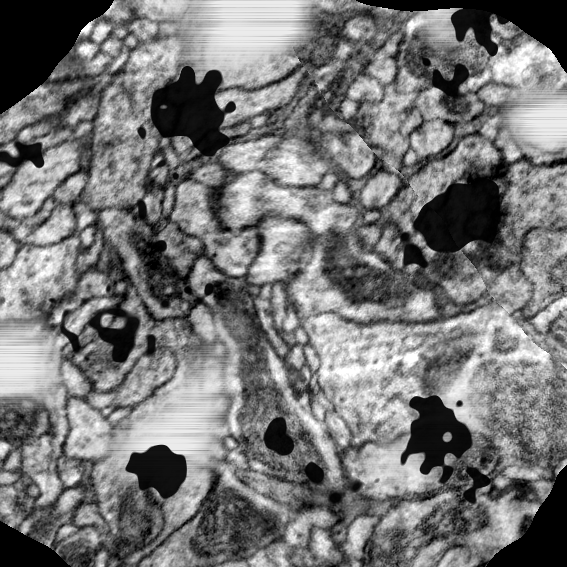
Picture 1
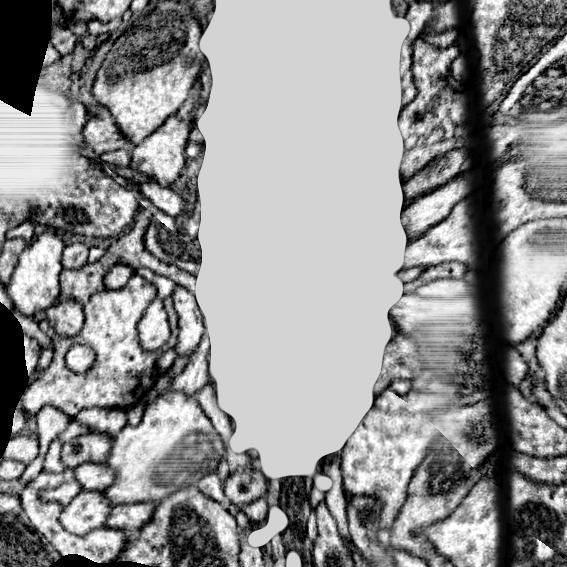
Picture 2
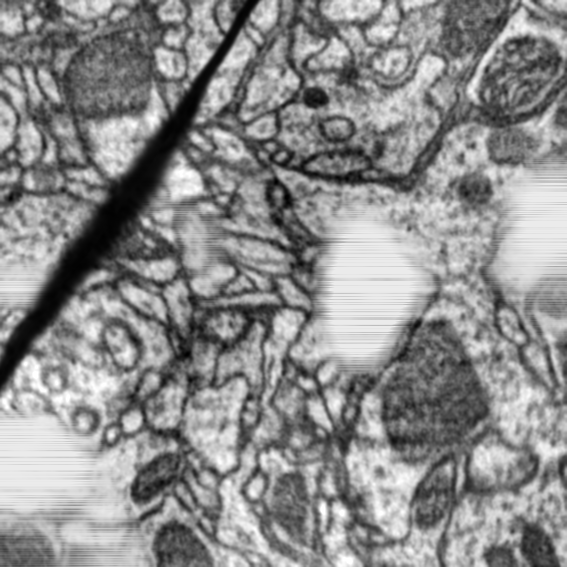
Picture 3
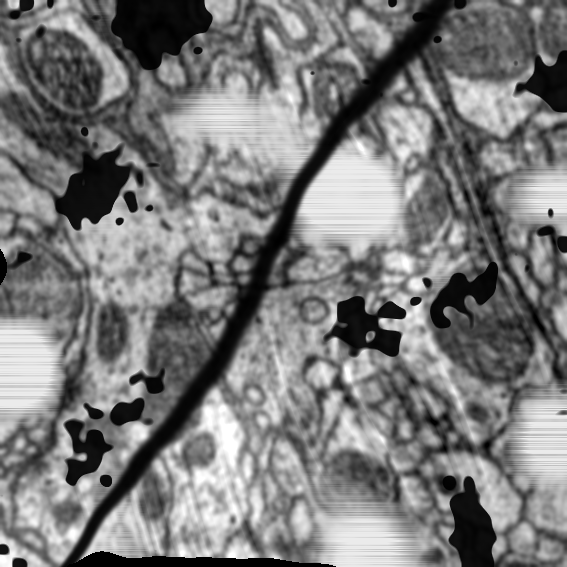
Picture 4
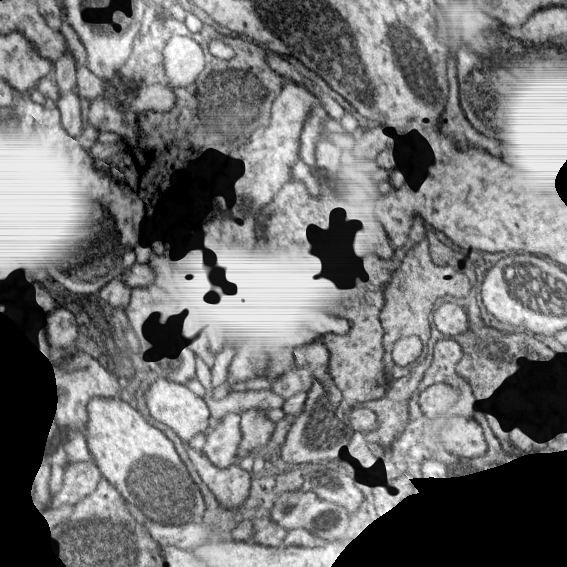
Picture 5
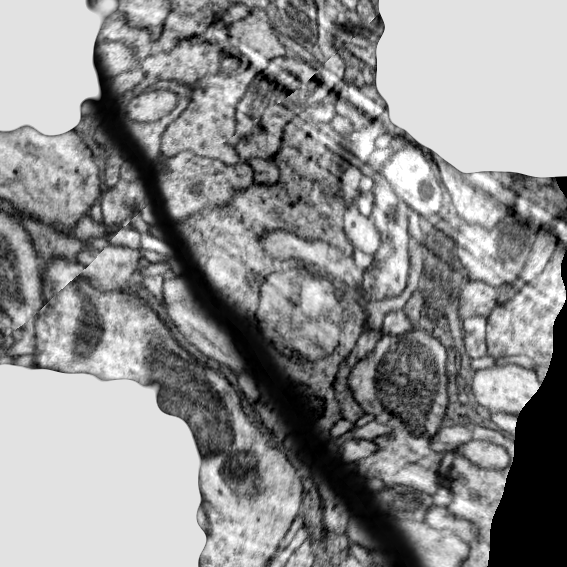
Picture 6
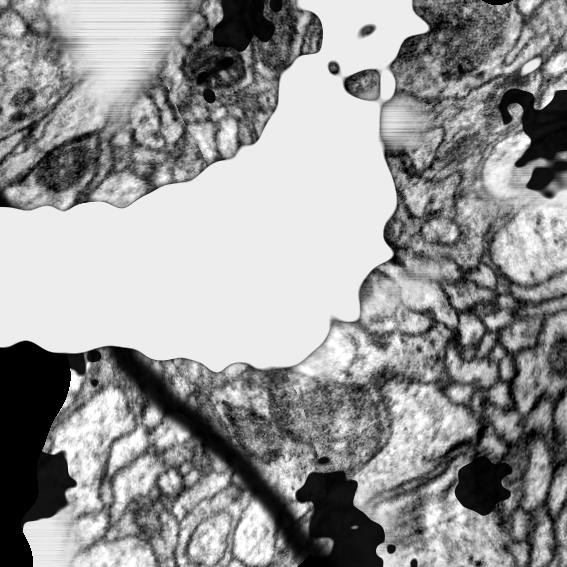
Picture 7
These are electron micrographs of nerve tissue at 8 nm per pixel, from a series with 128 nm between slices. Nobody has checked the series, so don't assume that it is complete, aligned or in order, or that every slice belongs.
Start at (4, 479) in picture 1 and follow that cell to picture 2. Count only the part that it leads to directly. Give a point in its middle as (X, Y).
(241, 487)

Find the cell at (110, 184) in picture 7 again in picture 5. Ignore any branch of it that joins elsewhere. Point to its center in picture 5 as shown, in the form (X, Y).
(176, 405)

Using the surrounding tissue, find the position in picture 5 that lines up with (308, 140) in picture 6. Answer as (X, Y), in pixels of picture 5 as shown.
(281, 388)

